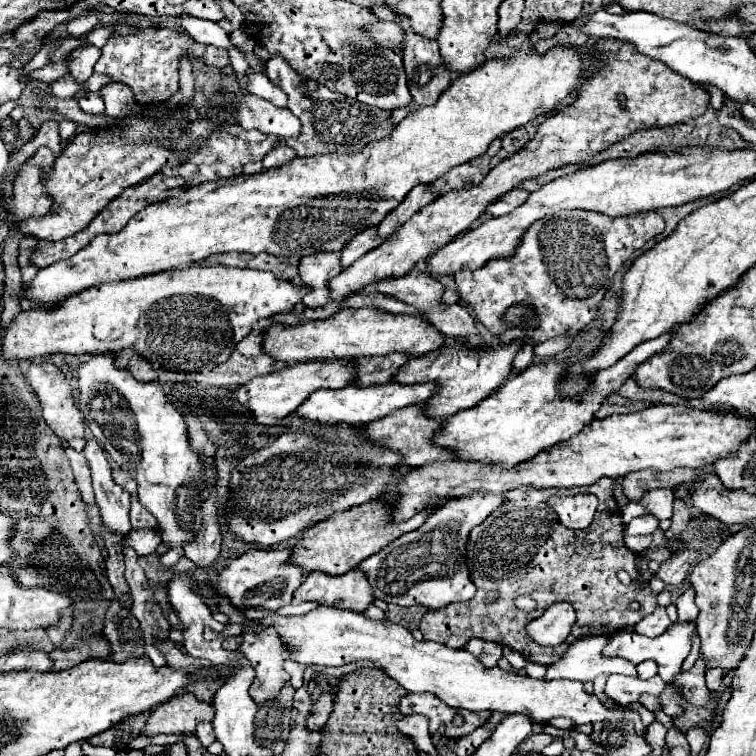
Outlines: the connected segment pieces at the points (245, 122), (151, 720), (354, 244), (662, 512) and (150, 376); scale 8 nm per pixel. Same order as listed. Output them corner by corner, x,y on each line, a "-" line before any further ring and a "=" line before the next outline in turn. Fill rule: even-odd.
242,96
234,120
244,130
258,130
278,138
296,138
302,122
286,108
276,108
258,96
=
182,692
168,702
156,706
142,728
140,736
158,736
170,732
196,734
198,722
210,722
214,718
214,708
208,702
196,700
192,692
=
368,228
366,232
360,232
358,236
354,236
354,240
350,240
346,244
346,248
342,250
342,268
348,268
352,260
358,260
362,254
378,248
386,238
380,238
376,228
=
667,488
651,490
640,500
641,504
646,506
658,520
666,520
673,515
673,501
673,492
=
126,348
122,354
120,354
120,362
124,362
126,370
138,380
138,382
154,382
158,378
156,370
152,368
152,364
148,360
144,360
142,356
136,356
134,350

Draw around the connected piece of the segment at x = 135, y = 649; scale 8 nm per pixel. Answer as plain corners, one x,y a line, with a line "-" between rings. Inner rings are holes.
116,600
106,612
104,618
104,636
112,644
112,660
124,662
128,658
144,656
144,636
136,616
122,608

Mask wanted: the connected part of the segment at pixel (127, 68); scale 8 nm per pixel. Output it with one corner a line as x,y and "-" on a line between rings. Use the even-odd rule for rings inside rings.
120,20
120,22
128,22
128,24
134,24
140,28
138,34
134,36
112,36
104,46
102,46
102,56
98,60
98,64
94,66
98,74
108,74
114,82
122,82
122,84
128,84
132,90
134,90
134,98
138,104
150,104
150,102
164,102
168,100
176,90
178,90
178,58
182,54
194,54
198,56
200,60
204,60
208,66
212,68
224,68
230,64
228,60
228,52
222,50
222,48
214,48
214,46
204,46
204,44
198,44
194,42
192,38
188,38
186,34
180,34
172,28
156,28
154,24
150,22
130,22
130,20

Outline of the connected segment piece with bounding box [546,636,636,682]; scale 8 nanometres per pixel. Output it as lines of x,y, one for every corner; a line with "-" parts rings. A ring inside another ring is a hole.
586,636
578,638
562,660
547,667
546,678
568,678
568,680
580,680
580,682
594,682
598,676
612,676
612,674
624,674
634,676
636,666
622,658
602,656
606,644
610,638
606,636

